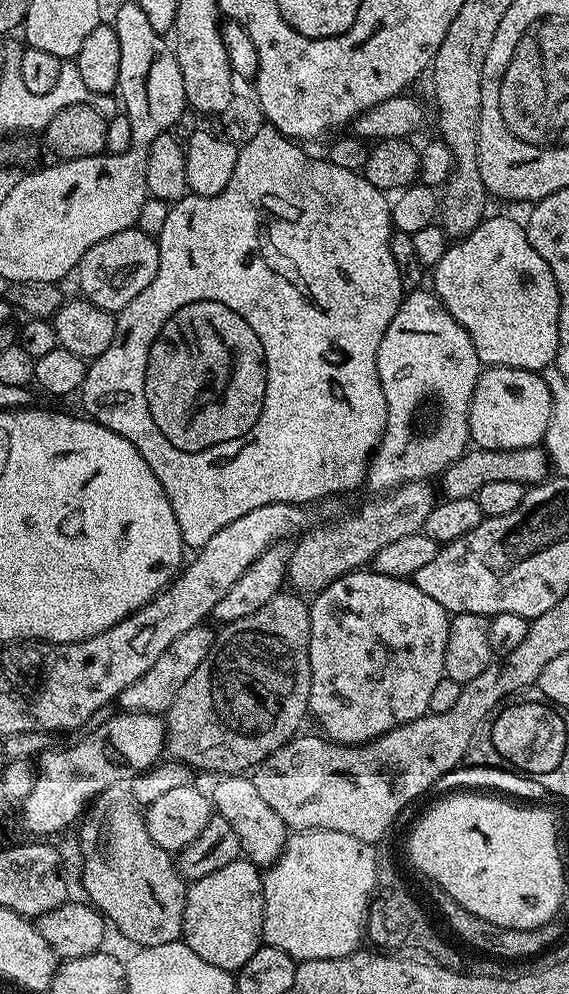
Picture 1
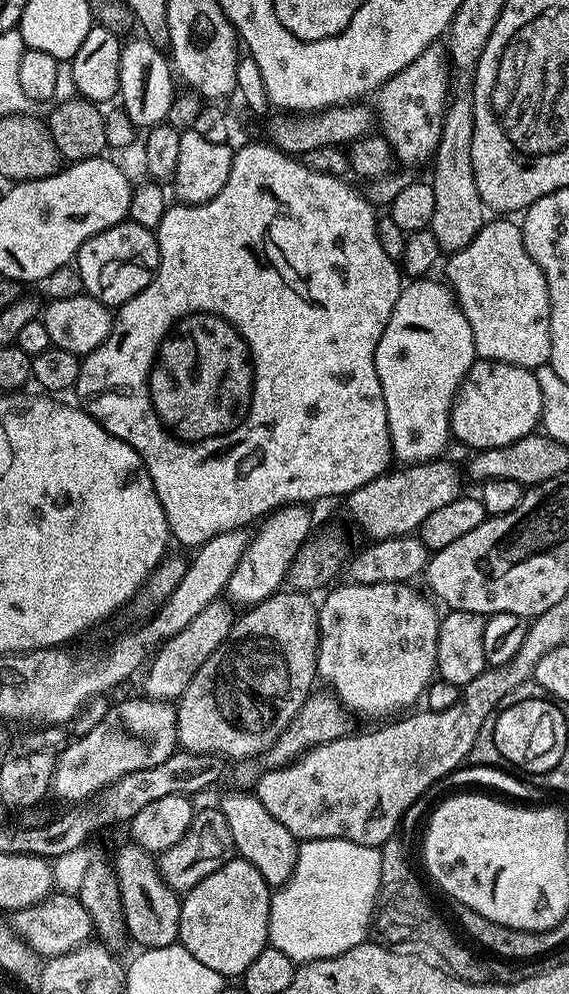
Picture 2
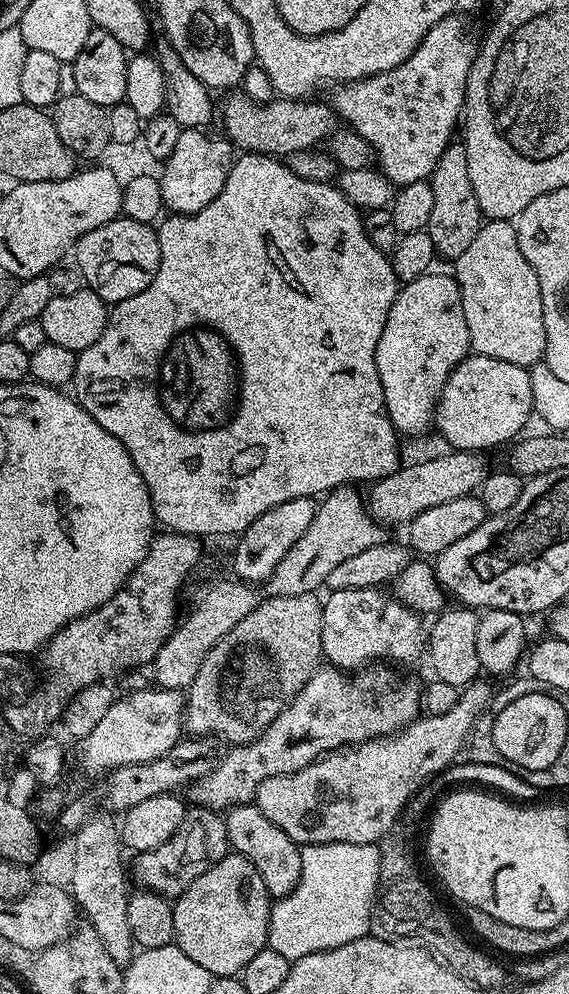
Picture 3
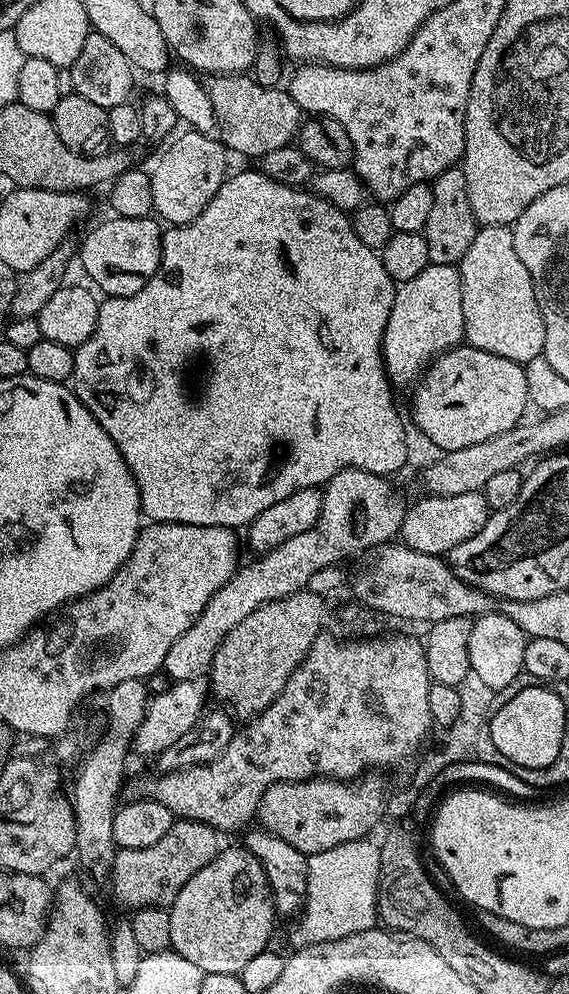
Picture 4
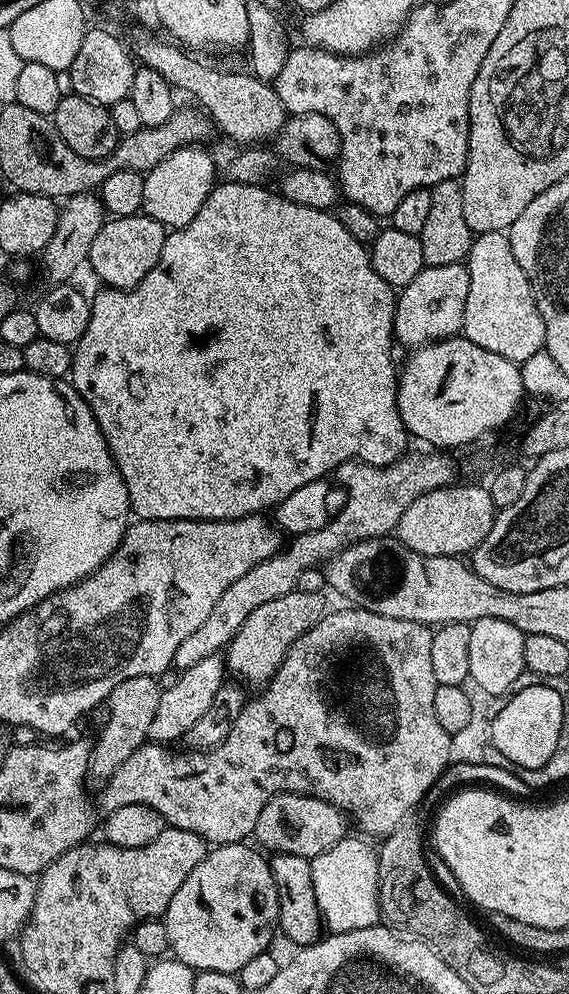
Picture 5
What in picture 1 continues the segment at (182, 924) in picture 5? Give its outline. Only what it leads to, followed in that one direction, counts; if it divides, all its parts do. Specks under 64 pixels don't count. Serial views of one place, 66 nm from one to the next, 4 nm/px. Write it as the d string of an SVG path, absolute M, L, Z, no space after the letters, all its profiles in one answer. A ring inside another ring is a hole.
M241 858L188 884L182 940L198 958L210 962L210 966L235 973L254 950L261 948L263 939L264 882L256 865Z

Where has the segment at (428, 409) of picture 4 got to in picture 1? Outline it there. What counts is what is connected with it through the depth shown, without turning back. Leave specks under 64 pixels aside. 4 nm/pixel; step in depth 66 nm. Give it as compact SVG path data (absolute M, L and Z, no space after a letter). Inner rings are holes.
M485 367L480 373L468 411L471 443L490 450L534 448L543 441L552 417L550 386L543 375L521 368Z

